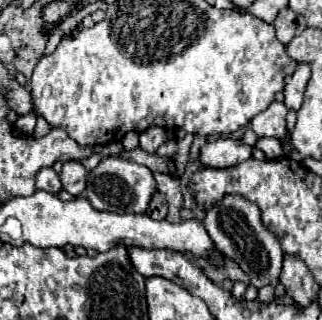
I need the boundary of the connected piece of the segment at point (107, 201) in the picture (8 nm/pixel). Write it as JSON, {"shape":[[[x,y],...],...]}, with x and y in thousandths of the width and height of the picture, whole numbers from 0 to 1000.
{"shape":[[[370,488],[320,494],[283,538],[270,563],[270,625],[289,650],[320,663],[363,663],[363,669],[450,669],[475,606],[488,600],[488,575],[475,538],[457,519],[438,519],[413,500],[388,500]]]}

